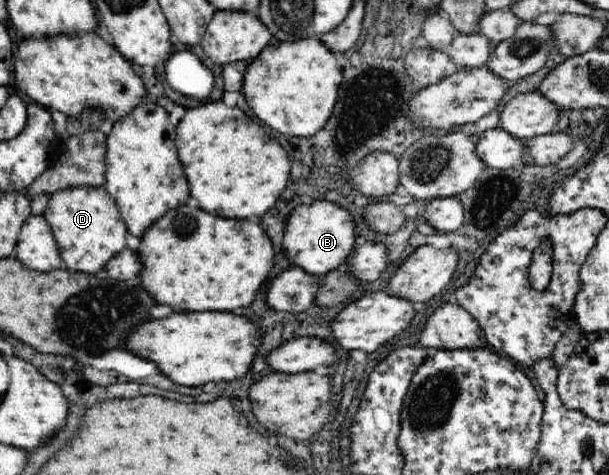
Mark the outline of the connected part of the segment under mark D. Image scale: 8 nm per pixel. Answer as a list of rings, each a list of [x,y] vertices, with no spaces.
[[[79,186],[75,189],[59,190],[49,195],[49,200],[42,213],[51,227],[61,259],[69,269],[95,273],[105,269],[111,257],[123,251],[127,227],[115,205],[115,201],[104,187]]]

